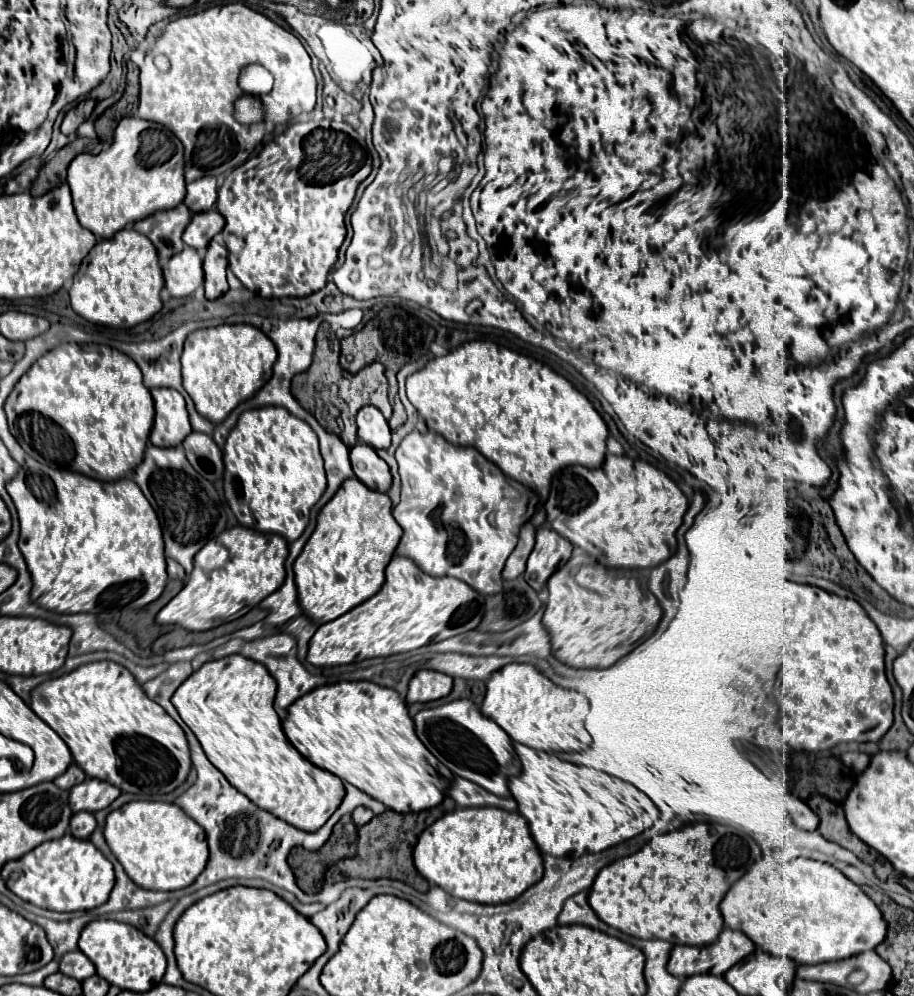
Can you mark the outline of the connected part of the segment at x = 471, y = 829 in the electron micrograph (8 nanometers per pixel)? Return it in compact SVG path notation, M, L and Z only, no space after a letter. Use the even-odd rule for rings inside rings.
M458 808L438 818L420 834L414 846L414 866L428 882L438 884L450 896L480 904L510 902L536 884L544 872L542 856L530 836L528 822L518 812L506 812L500 808Z

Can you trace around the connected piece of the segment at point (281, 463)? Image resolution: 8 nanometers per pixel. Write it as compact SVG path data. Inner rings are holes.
M264 406L240 414L238 424L232 428L224 446L224 466L224 492L232 500L228 508L232 510L238 524L260 532L280 534L286 542L294 542L302 534L310 506L322 496L326 488L318 436L304 420L292 416L280 406Z

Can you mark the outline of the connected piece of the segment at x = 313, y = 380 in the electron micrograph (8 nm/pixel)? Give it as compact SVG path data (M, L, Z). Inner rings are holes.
M322 322L320 330L316 334L314 360L304 374L298 374L292 378L292 394L320 422L320 426L324 426L328 432L340 436L342 442L352 448L358 440L358 436L356 436L358 410L366 404L372 404L388 420L392 414L392 406L388 402L388 382L384 378L384 366L380 362L372 362L372 364L364 366L358 374L350 374L340 368L338 354L340 354L340 342L332 334L330 326L326 322Z

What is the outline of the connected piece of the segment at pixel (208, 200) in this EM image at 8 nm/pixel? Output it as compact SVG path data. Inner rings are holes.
M202 176L186 186L186 198L184 204L190 208L190 212L202 212L210 210L216 202L216 178L214 176Z

